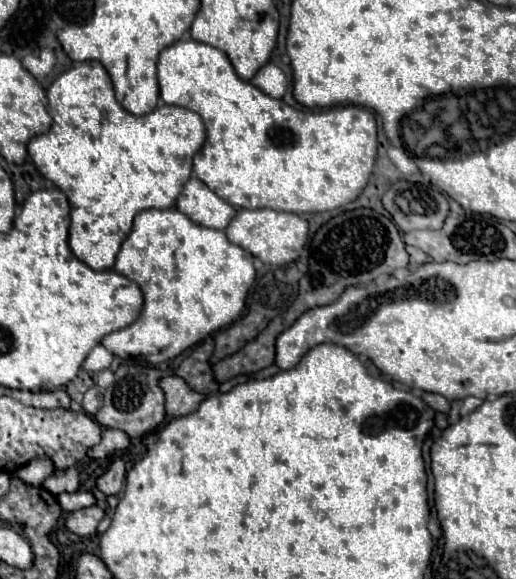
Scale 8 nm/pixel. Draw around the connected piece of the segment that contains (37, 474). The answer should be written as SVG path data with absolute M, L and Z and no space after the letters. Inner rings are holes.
M36 458L34 462L28 462L26 466L22 466L18 470L18 478L30 486L42 486L42 482L52 476L56 472L56 466L52 462L52 458Z

